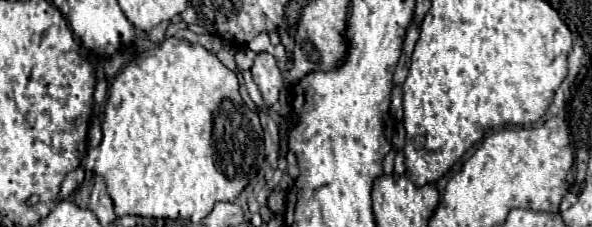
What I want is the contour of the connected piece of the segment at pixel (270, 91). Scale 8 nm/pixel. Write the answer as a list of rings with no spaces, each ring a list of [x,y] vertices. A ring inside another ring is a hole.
[[[261,52],[255,56],[255,64],[251,66],[253,80],[265,100],[265,104],[273,106],[279,100],[279,92],[283,88],[283,76],[281,70],[277,68],[277,62],[271,54]]]

